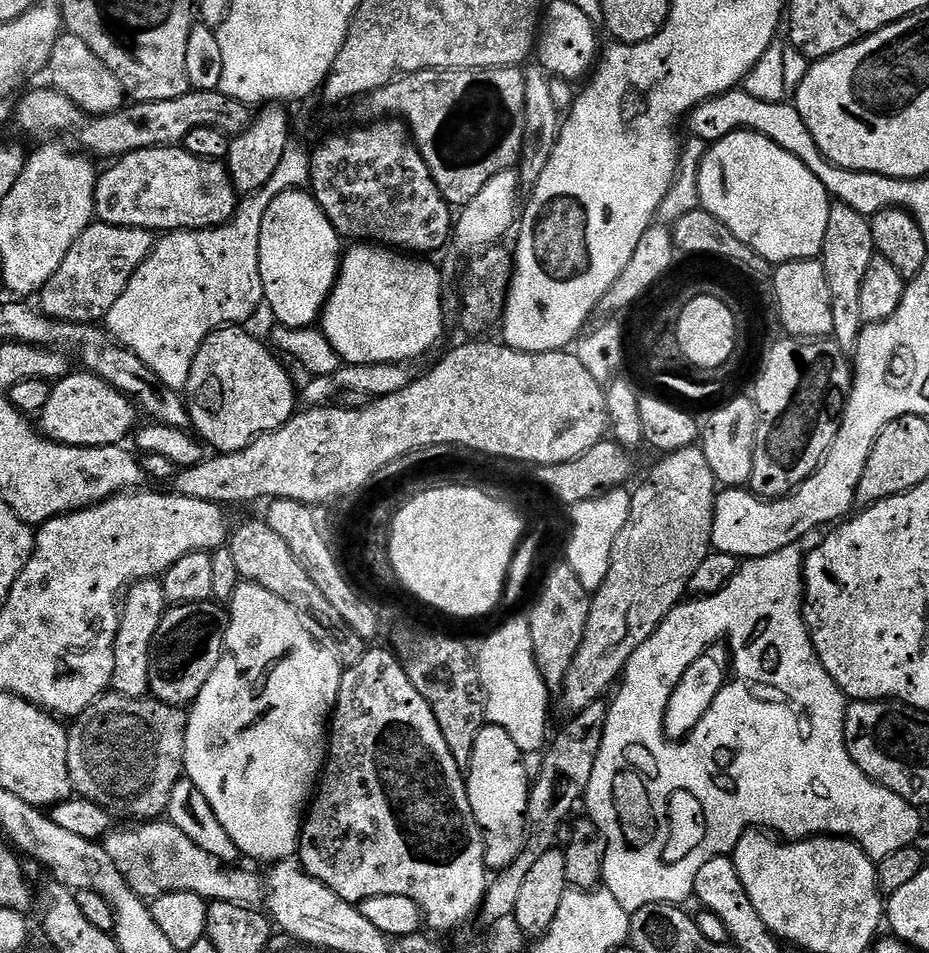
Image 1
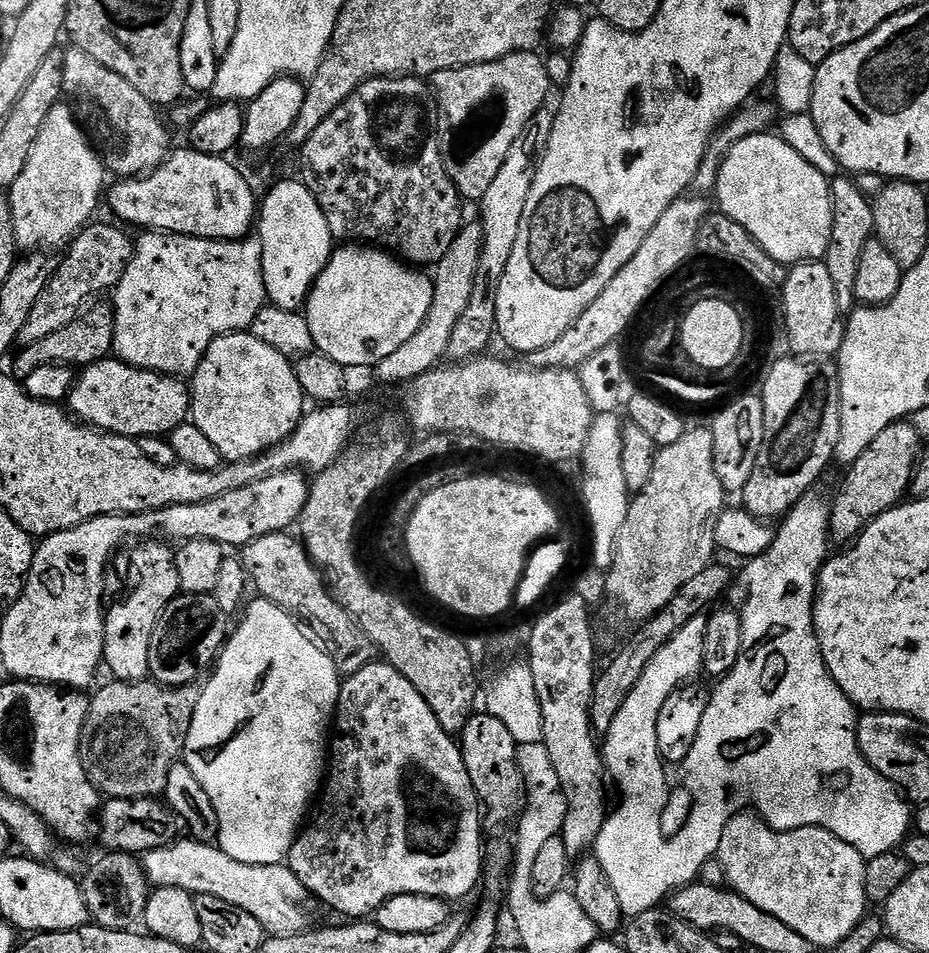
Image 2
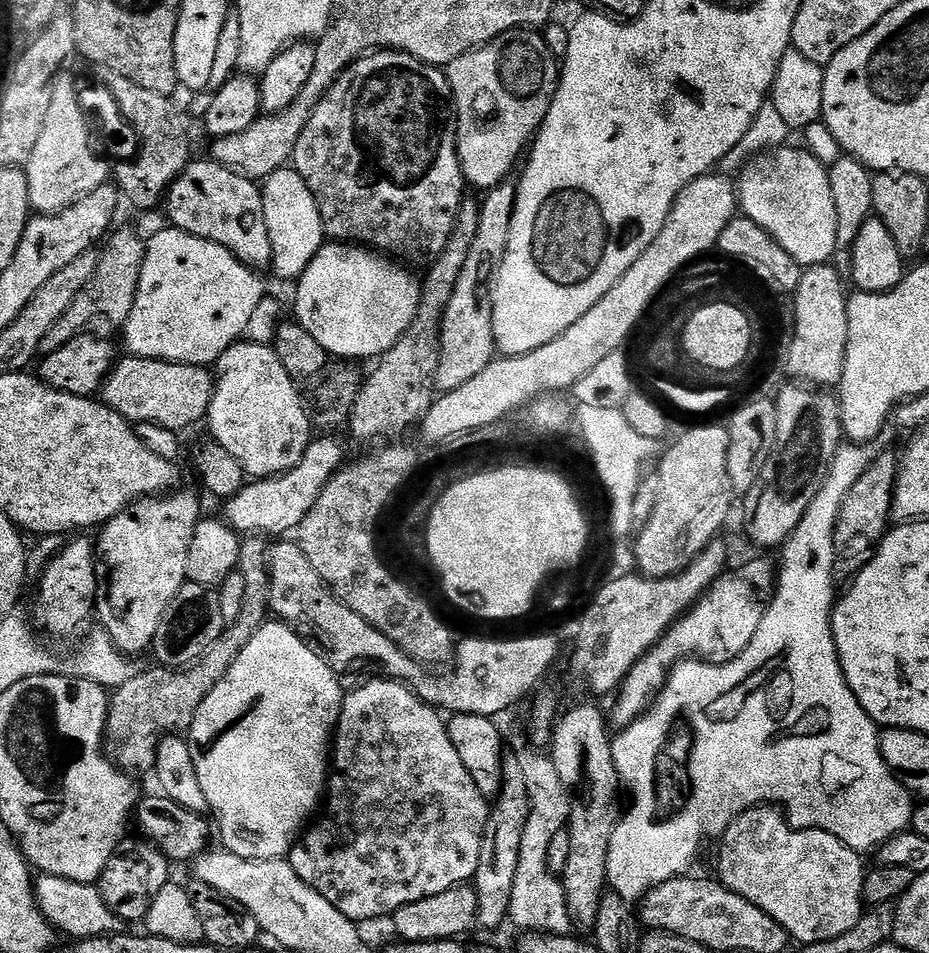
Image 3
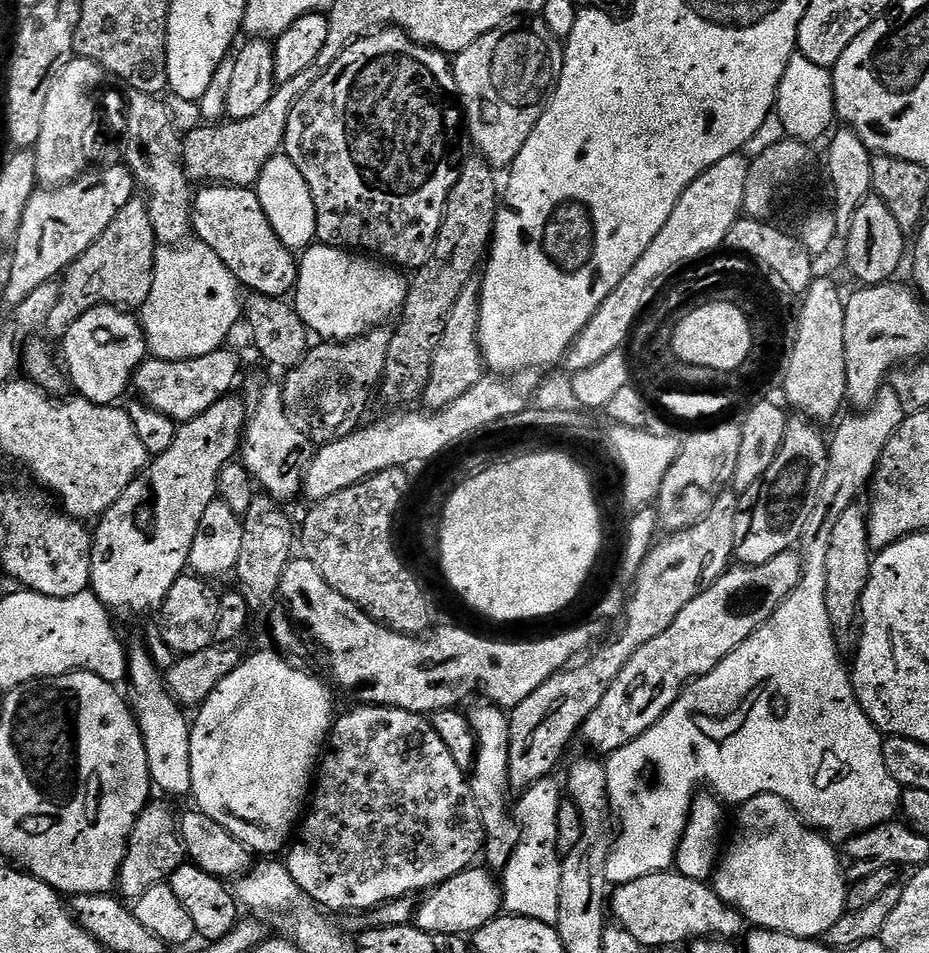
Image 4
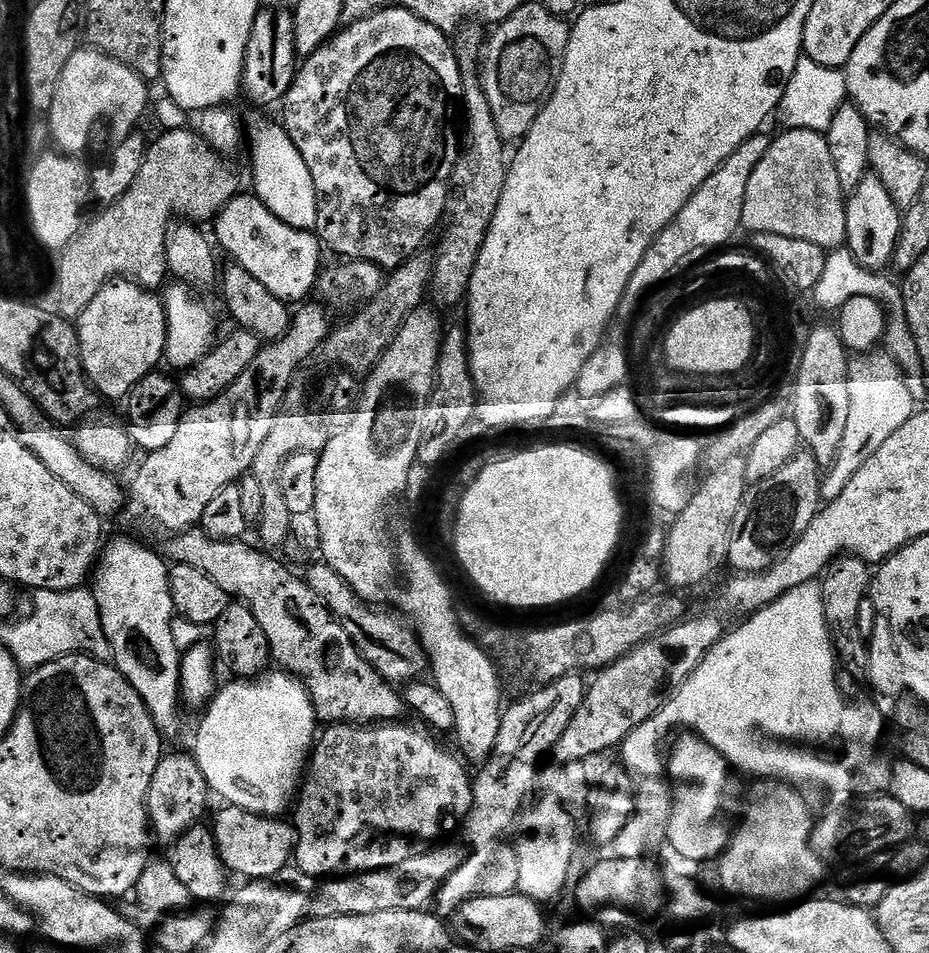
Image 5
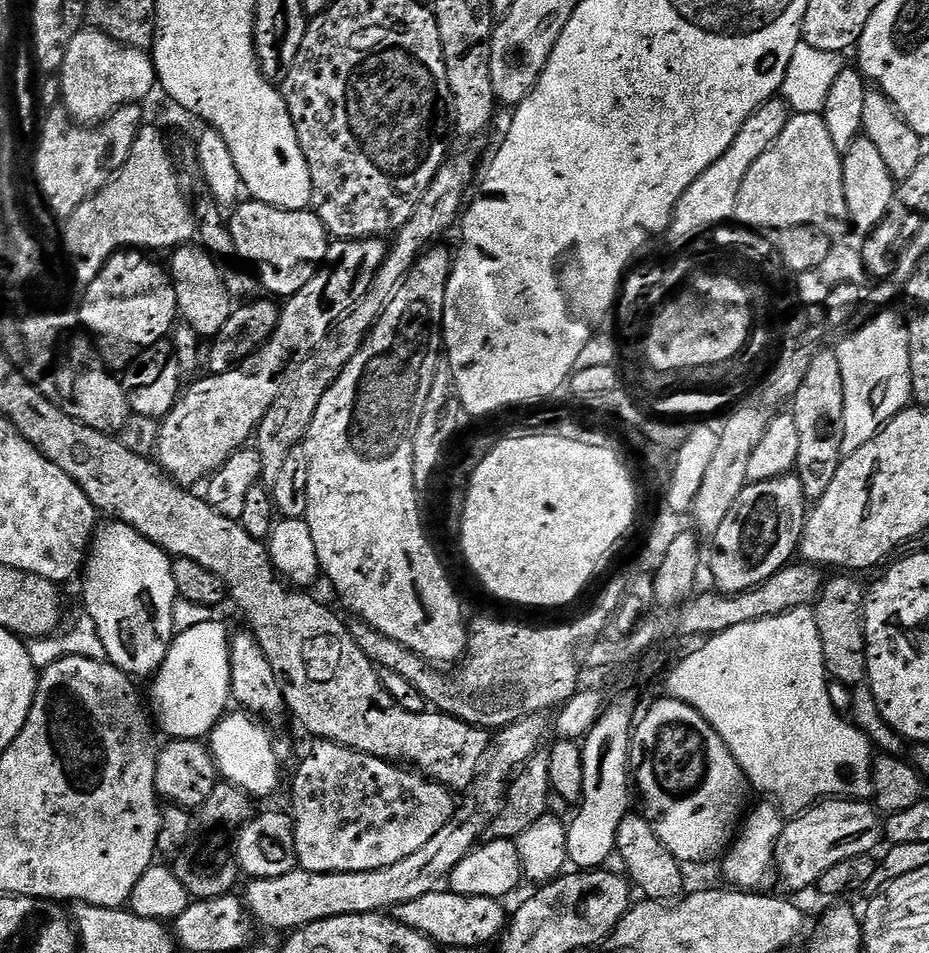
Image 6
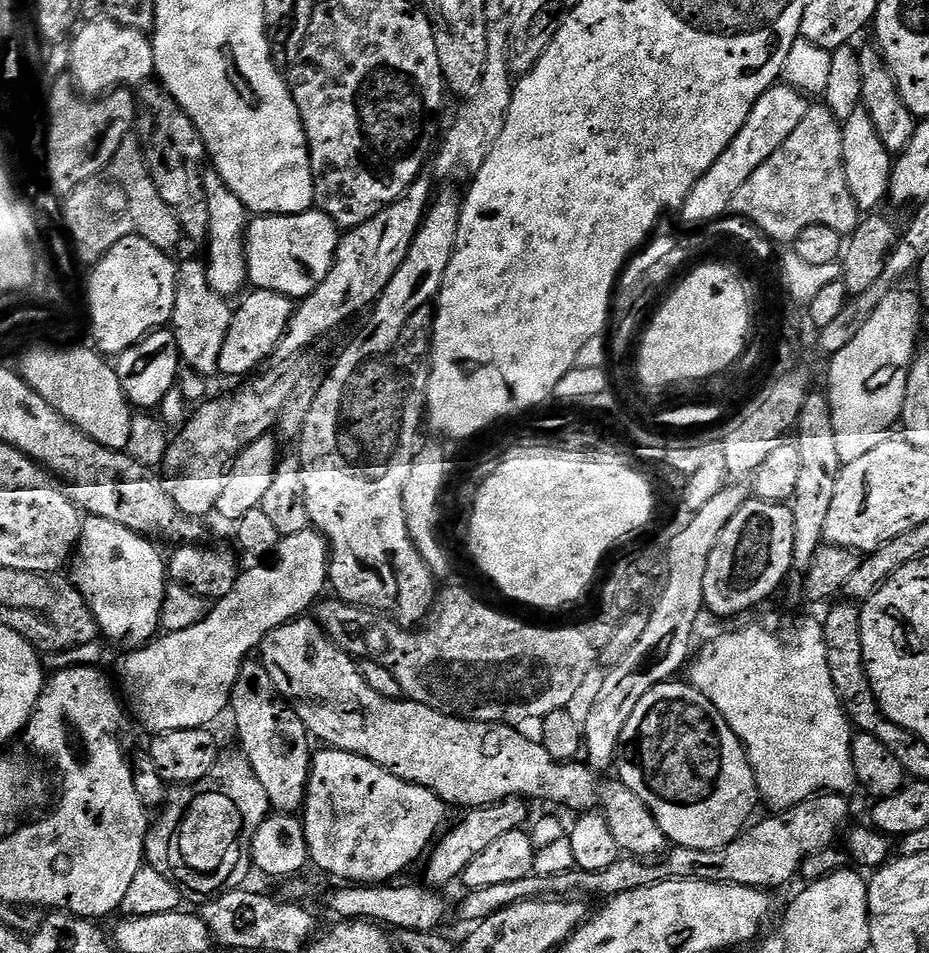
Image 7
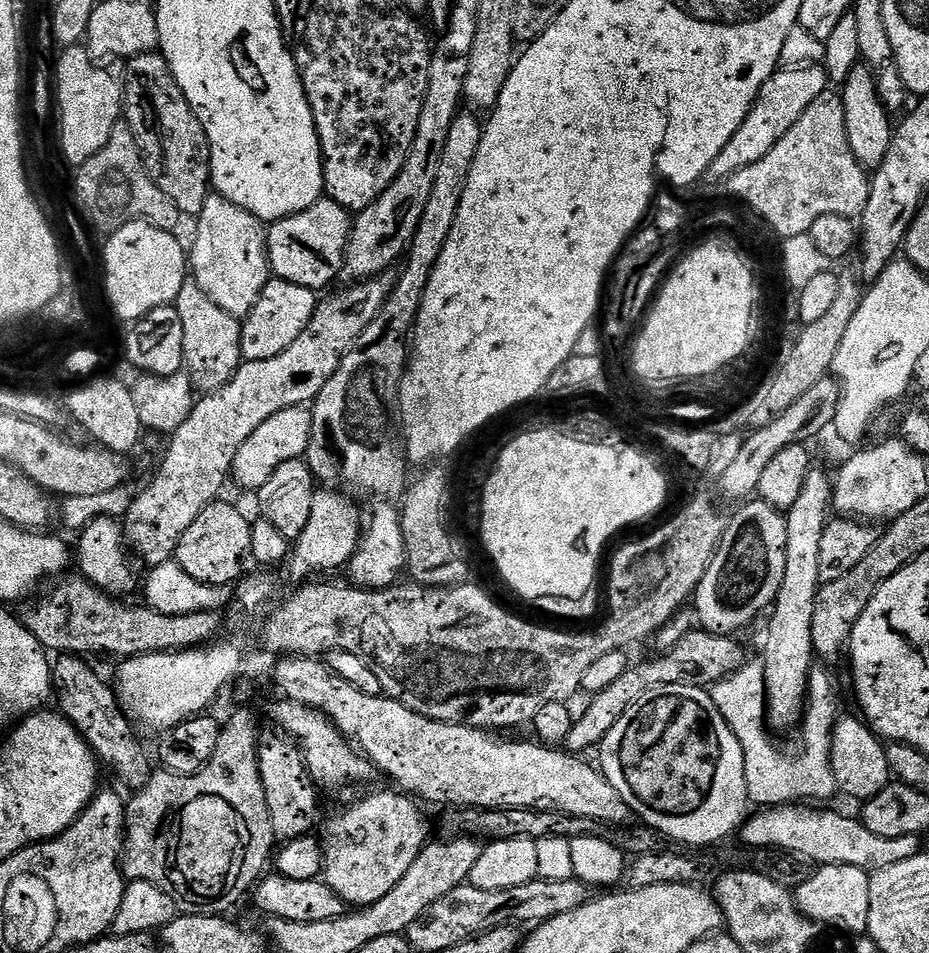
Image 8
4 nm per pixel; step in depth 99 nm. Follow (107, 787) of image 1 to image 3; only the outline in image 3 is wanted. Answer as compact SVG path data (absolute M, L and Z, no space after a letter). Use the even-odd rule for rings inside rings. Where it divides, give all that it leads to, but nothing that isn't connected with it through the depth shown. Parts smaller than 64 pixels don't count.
M256 534L241 539L238 571L242 574L242 582L246 582L246 594L242 598L240 613L238 618L227 621L224 633L201 654L199 660L186 668L149 667L111 693L102 747L104 755L117 768L129 774L151 773L156 767L160 741L169 734L180 734L192 727L192 719L206 694L218 686L234 658L242 652L242 646L246 646L246 642L266 622L272 599L272 587L268 581L269 545L260 540L263 539Z

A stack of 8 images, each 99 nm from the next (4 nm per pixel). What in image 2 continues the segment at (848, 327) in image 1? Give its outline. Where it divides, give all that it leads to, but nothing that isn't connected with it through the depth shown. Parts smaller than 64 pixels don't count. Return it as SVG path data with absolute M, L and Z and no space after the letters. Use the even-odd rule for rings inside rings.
M837 175L831 181L830 187L832 189L832 229L830 246L826 250L823 262L830 270L830 278L834 282L834 294L838 294L840 311L848 314L857 303L858 258L862 258L862 250L866 248L866 242L874 236L874 210L872 200L864 195L859 183L851 175Z

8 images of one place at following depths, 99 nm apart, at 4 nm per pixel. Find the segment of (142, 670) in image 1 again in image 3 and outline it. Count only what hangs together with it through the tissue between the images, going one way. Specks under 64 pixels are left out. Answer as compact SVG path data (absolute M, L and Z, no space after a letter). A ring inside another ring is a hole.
M173 491L161 496L141 496L134 503L126 505L118 514L108 519L99 529L100 541L94 544L96 561L96 603L95 615L100 616L99 627L114 642L118 651L129 658L139 657L140 652L147 653L152 646L154 634L158 634L158 622L162 622L162 613L166 606L178 594L186 582L188 571L188 551L194 530L202 519L200 500L192 492Z

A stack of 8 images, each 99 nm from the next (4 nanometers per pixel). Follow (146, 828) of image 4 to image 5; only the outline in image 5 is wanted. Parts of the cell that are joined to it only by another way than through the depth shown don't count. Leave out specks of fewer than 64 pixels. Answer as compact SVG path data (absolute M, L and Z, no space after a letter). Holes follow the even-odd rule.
M178 752L174 756L165 754L160 757L158 770L154 770L154 778L150 778L150 794L148 795L148 822L150 832L164 843L171 846L182 836L187 836L192 828L204 816L208 808L210 789L195 755Z

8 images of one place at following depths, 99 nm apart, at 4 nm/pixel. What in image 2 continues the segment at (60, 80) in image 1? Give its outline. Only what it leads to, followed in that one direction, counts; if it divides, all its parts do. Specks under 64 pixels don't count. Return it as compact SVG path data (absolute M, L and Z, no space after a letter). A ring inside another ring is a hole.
M75 46L69 49L69 52L63 53L62 62L62 82L65 93L89 92L96 99L97 106L104 111L109 126L116 131L116 136L120 139L120 149L117 150L116 156L107 157L107 171L117 172L115 175L120 178L135 178L152 172L174 148L171 136L173 133L165 117L164 120L160 117L161 109L151 104L146 94L134 90L134 86L130 86L130 82L126 82L122 74L114 74L114 70L102 66L98 58L90 58L90 54Z

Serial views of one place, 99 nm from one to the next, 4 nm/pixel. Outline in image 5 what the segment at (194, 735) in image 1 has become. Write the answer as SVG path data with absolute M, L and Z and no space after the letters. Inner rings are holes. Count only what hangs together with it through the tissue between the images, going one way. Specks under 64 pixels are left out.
M275 671L219 689L207 705L194 749L209 789L215 795L217 792L225 805L263 818L283 817L283 812L293 807L318 736L308 692L287 672Z

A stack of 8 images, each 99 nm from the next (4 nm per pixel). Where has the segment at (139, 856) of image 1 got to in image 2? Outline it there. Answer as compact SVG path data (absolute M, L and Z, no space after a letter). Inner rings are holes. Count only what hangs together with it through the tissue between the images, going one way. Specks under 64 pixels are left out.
M177 838L158 850L143 853L142 867L149 885L158 888L174 886L195 897L214 894L214 898L222 898L222 902L230 902L230 906L246 910L246 914L258 918L265 933L274 936L302 932L309 927L304 899L309 899L310 893L291 868L284 864L250 866L246 862L234 862L234 858L230 858L230 854L226 854L215 843L187 839Z

